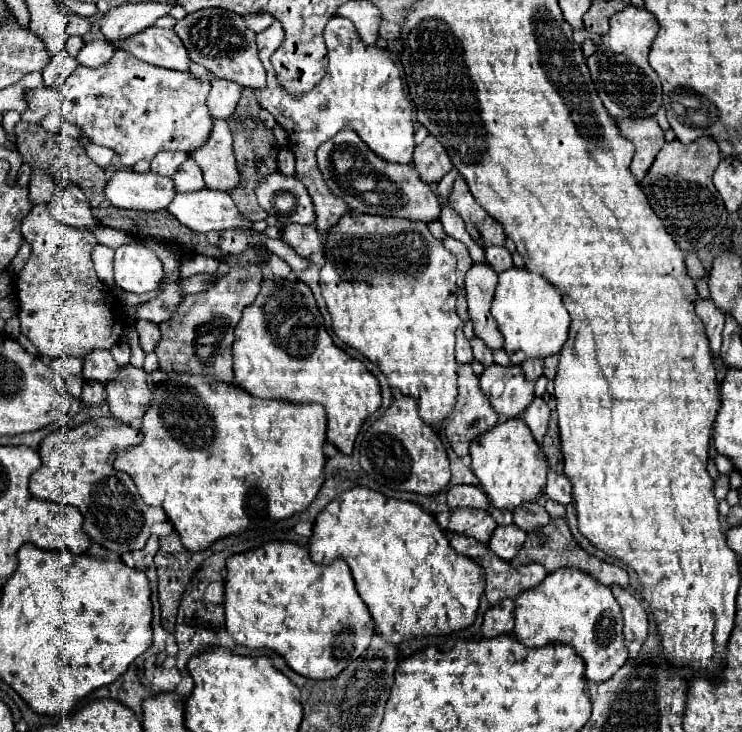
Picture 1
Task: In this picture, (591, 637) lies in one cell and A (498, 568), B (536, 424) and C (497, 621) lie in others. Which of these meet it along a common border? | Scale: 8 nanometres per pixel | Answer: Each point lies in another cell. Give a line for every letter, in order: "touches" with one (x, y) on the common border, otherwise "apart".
A: touches (531, 587)
B: apart
C: touches (514, 617)

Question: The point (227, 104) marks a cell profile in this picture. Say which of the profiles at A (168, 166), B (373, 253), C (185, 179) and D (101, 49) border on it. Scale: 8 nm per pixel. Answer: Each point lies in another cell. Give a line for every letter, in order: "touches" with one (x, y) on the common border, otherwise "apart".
A: apart
B: apart
C: apart
D: apart

